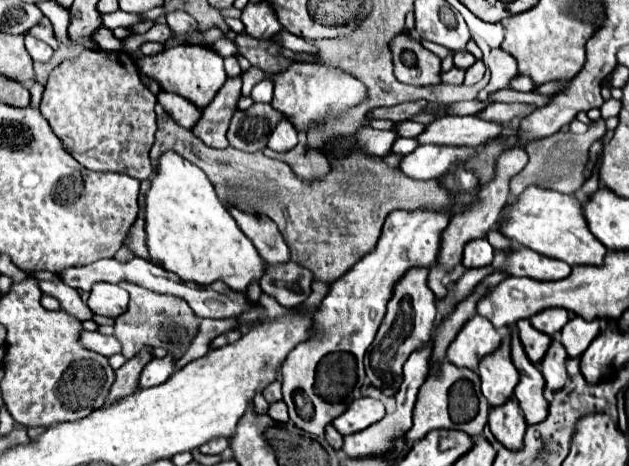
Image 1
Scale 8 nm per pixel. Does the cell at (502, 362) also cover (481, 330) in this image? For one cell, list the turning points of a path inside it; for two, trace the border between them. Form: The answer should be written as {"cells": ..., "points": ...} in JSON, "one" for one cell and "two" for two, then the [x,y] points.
{"cells":"two","points":[[477,371],[480,361],[483,358],[487,358],[488,355],[491,355],[493,354],[493,352],[499,350],[500,343],[503,342],[502,331]]}

